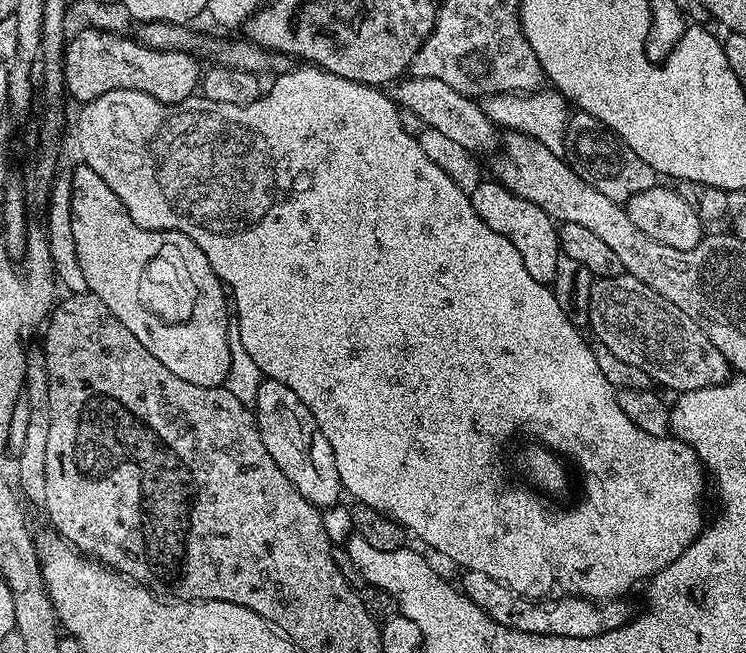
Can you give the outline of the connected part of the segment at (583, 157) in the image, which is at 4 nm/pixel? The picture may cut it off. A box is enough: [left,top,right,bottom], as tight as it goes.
[564,110,658,202]

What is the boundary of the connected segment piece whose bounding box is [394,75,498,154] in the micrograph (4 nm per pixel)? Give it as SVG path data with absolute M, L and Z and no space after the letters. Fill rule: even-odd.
M409 75L395 85L394 99L401 109L410 114L418 114L422 118L425 128L437 128L441 134L447 134L458 146L478 154L488 152L497 147L497 125L483 112L479 103L473 97L464 96L454 86L446 86L446 82L438 82L438 78L422 78ZM397 87L397 88L396 88Z

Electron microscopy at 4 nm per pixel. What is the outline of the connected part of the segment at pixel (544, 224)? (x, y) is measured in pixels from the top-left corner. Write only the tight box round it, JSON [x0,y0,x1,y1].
[470,178,562,285]

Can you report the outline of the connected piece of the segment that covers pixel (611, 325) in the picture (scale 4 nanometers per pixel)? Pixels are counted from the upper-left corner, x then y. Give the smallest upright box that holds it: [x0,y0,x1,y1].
[588,274,730,394]

